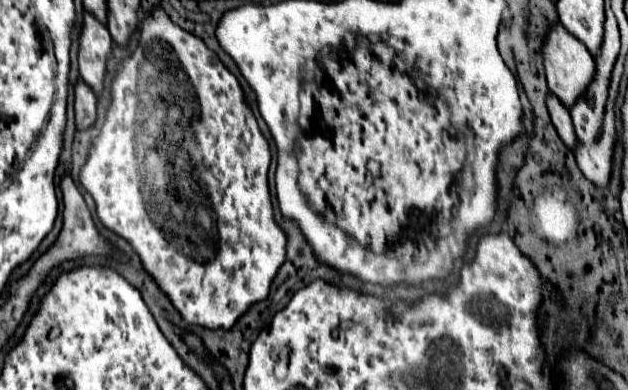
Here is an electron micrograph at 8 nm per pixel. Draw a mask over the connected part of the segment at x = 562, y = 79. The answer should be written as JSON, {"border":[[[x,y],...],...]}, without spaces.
{"border":[[[558,23],[548,31],[542,43],[542,59],[546,67],[546,79],[548,79],[550,93],[554,93],[566,107],[570,107],[582,95],[582,89],[586,89],[586,85],[590,85],[594,77],[594,69],[596,69],[594,57],[590,55],[590,51],[586,49],[582,41],[578,41],[572,33],[564,29],[562,23]]]}

